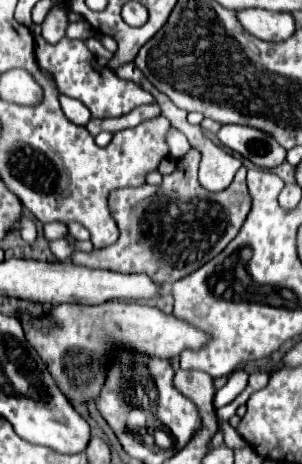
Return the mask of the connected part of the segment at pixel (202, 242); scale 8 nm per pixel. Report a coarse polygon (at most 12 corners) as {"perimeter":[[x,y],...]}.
{"perimeter":[[190,148],[160,186],[114,190],[120,240],[72,264],[168,286],[250,212],[244,166],[206,192]]}

